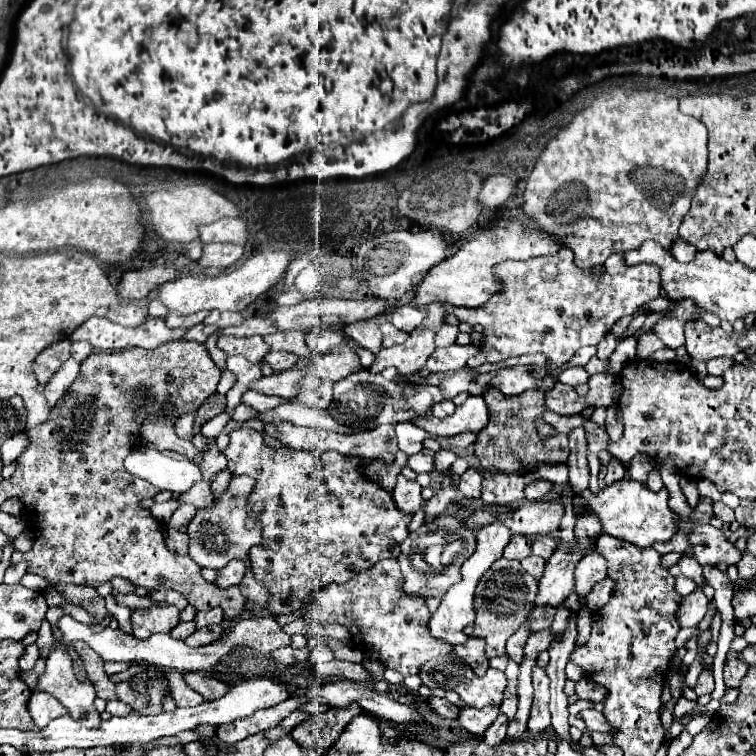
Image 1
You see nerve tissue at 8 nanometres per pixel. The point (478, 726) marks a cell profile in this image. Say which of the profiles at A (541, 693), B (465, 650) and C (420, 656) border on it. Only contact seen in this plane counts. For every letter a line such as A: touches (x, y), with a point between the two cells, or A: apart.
A: apart
B: apart
C: apart

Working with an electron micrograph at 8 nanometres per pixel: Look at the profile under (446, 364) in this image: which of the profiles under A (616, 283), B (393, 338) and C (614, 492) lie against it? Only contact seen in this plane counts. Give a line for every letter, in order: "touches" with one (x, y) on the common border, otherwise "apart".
A: touches (472, 357)
B: apart
C: apart

